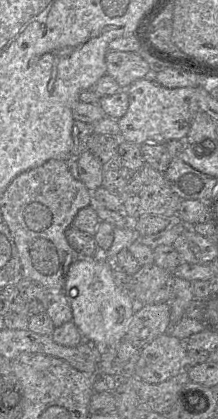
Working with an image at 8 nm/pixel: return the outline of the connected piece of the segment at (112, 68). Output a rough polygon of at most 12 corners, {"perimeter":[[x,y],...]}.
{"perimeter":[[108,50],[106,74],[122,89],[152,75],[139,52]]}

